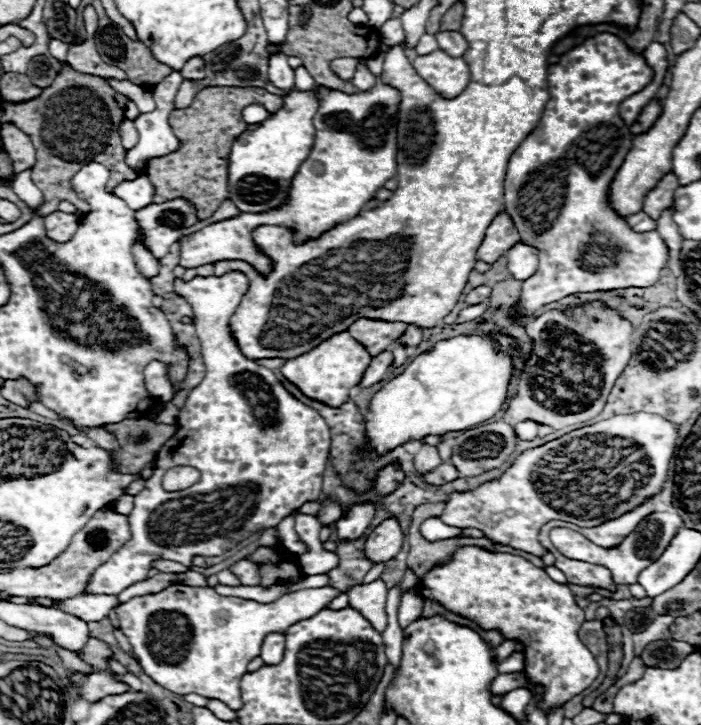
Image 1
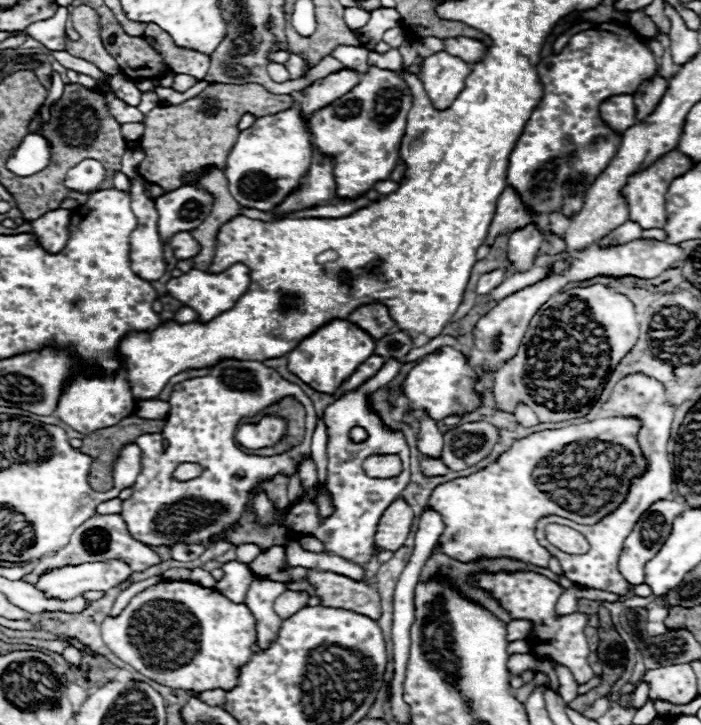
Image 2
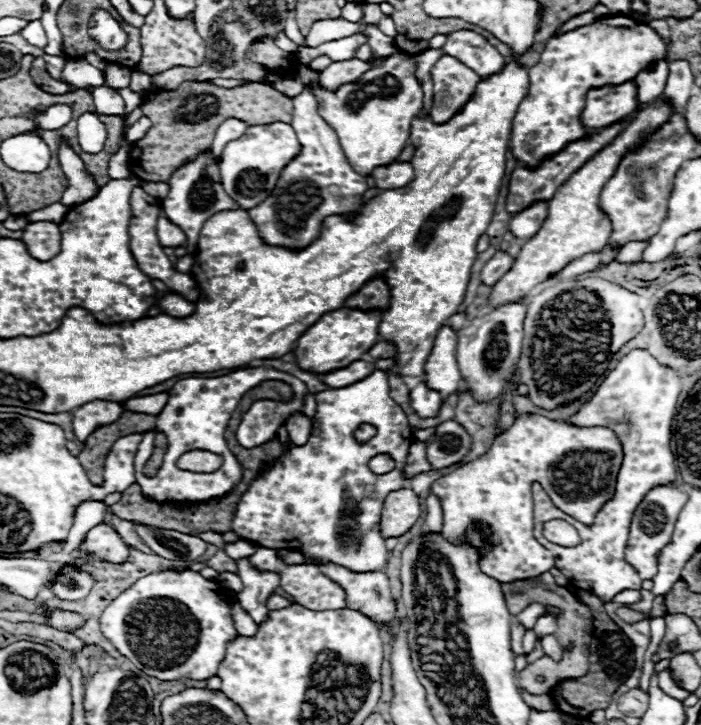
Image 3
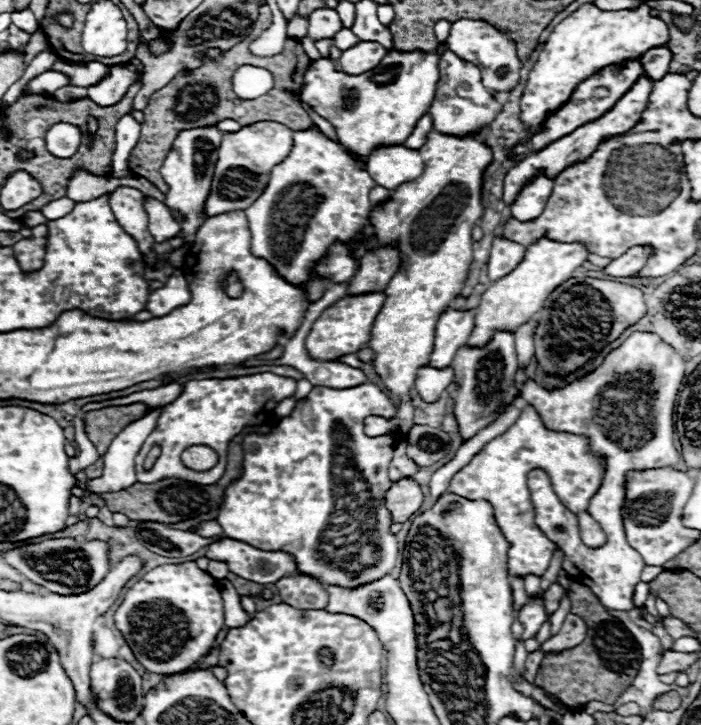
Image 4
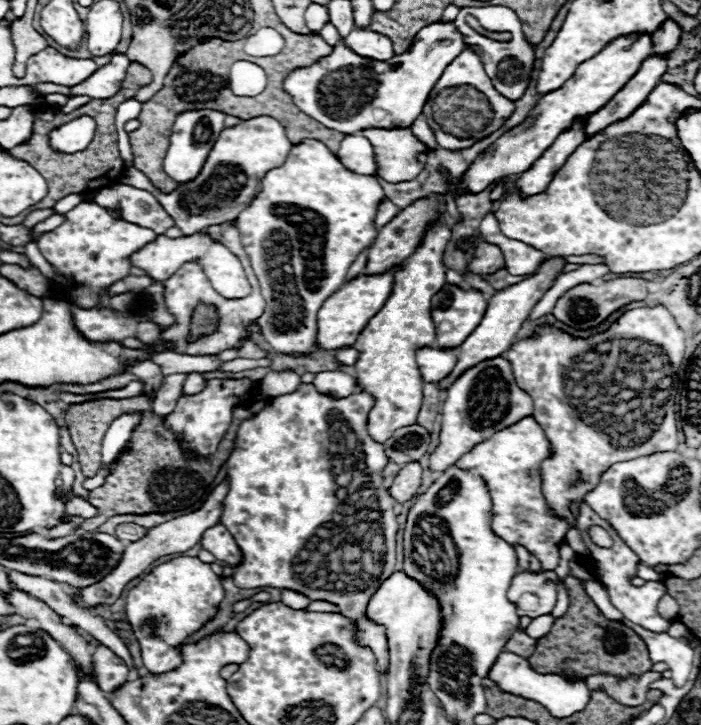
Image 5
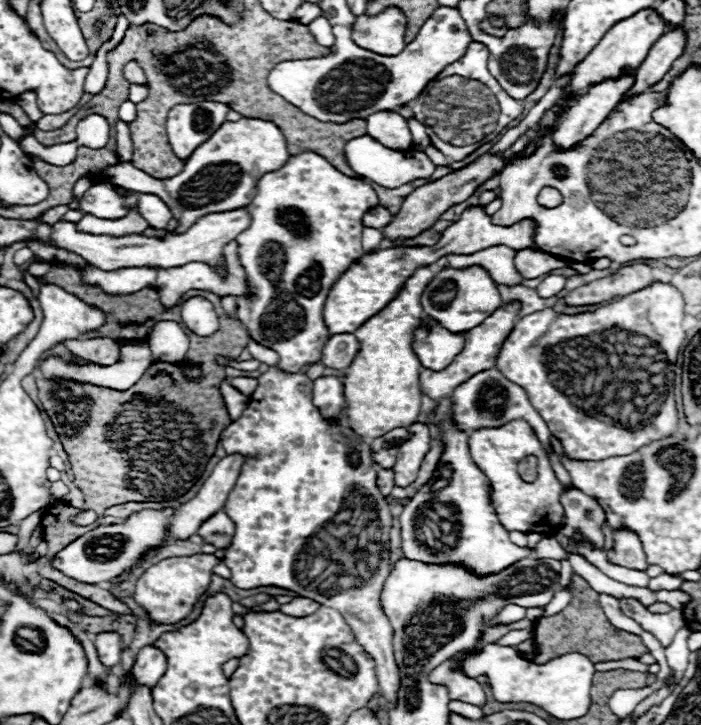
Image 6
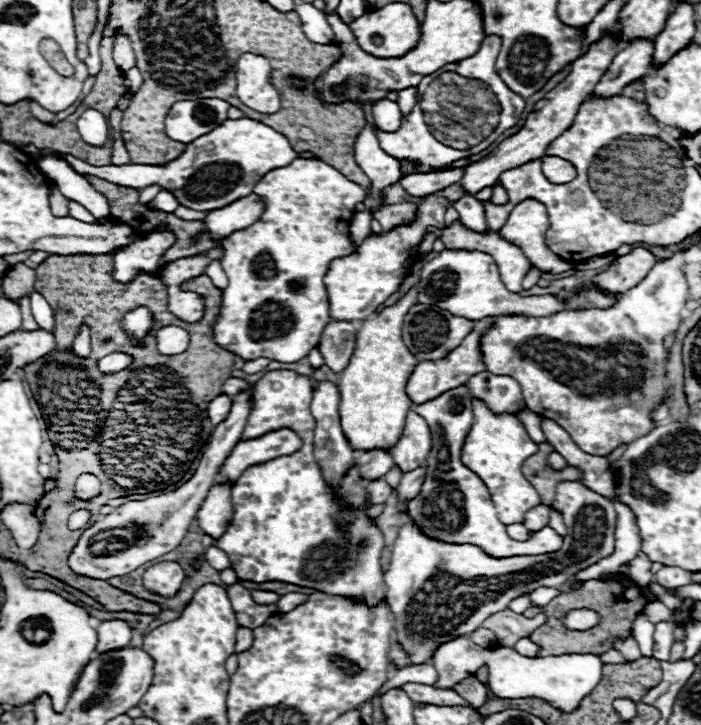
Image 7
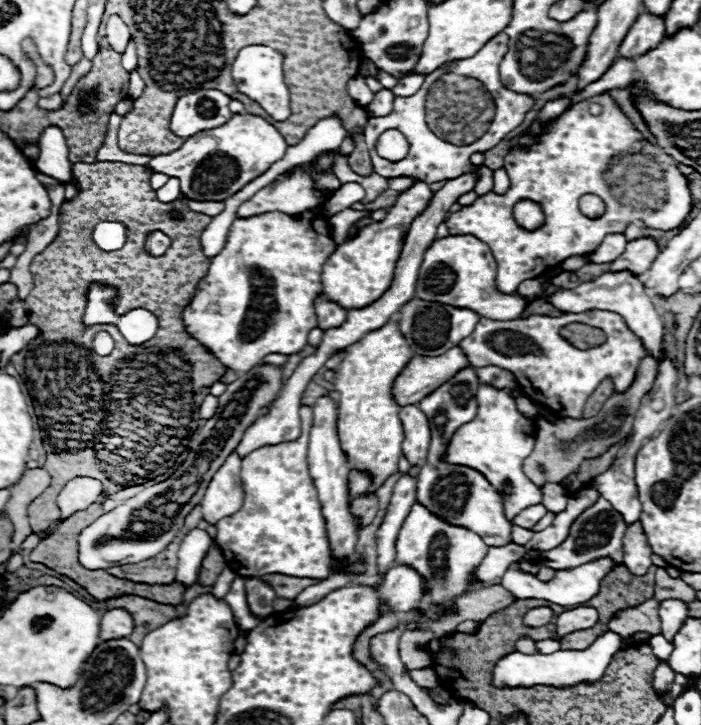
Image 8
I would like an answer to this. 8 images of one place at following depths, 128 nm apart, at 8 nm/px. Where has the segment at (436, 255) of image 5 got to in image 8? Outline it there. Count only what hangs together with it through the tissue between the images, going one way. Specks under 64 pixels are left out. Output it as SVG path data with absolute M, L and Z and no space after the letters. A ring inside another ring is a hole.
M390 320L380 330L374 330L360 342L352 344L338 366L334 380L334 392L338 394L338 438L350 468L372 476L372 486L366 494L376 492L388 476L398 472L404 432L398 418L400 406L394 402L390 386L412 356L414 354L400 334L398 324Z

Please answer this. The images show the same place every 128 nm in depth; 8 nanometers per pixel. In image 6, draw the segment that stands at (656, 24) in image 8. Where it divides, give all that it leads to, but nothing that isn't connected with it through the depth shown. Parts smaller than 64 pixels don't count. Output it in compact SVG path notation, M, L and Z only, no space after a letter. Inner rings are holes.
M624 72L620 78L606 78L604 82L588 88L588 92L584 96L580 96L580 100L564 114L558 132L552 136L556 140L556 144L560 144L560 148L568 150L572 148L572 144L588 138L592 134L592 130L598 128L600 122L606 120L608 112L612 112L612 108L616 108L616 104L622 100L624 92L628 92L634 86L634 72Z

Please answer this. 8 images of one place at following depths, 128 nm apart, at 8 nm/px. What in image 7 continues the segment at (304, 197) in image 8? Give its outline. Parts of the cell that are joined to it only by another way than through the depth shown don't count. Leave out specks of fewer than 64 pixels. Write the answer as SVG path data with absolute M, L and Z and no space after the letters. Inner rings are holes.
M252 192L250 196L244 196L224 208L212 210L204 218L204 222L208 224L212 240L224 240L234 230L248 228L252 222L260 218L262 212L264 212L264 200Z

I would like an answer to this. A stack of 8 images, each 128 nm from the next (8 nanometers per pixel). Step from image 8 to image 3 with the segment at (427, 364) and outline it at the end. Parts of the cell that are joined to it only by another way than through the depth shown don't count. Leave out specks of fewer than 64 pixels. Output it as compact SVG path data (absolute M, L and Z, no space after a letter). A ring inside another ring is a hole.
M656 102L654 106L644 108L634 120L628 122L628 128L624 128L624 132L620 132L620 136L616 136L616 140L612 140L604 150L600 150L576 174L572 174L568 178L568 182L564 182L556 190L556 194L548 202L548 216L540 228L540 232L536 232L536 236L532 236L532 240L528 240L522 246L512 268L492 286L492 292L488 294L490 308L498 308L498 306L514 302L514 300L518 302L524 296L530 296L530 292L538 284L542 284L550 276L558 274L572 260L576 260L584 254L590 254L590 252L600 252L604 248L604 244L612 232L612 226L610 226L610 220L604 216L604 212L598 208L600 190L602 190L604 182L608 182L612 178L622 154L628 150L636 150L642 144L640 132L654 130L656 124L662 124L664 120L668 120L668 112L672 112L672 110L664 102Z

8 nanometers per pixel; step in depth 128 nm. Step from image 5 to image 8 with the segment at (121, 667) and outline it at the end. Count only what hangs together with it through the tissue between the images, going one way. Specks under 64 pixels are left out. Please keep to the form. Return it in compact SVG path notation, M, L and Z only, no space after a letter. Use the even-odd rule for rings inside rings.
M114 608L108 610L102 616L102 624L100 624L100 640L112 640L116 636L130 636L134 628L134 620L132 614L124 608Z

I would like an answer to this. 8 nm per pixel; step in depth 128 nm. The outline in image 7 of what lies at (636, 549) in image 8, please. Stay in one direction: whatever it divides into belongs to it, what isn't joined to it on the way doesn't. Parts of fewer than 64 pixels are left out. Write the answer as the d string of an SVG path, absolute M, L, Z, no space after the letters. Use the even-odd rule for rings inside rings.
M638 552L638 556L628 564L628 572L630 572L632 580L636 580L636 584L648 586L652 580L650 566L652 566L652 562L648 560L648 556L644 552Z

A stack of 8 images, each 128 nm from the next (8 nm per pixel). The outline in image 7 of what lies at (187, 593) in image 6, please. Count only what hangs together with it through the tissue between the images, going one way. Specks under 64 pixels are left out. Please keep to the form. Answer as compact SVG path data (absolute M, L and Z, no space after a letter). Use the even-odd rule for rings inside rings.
M210 546L210 548L206 550L206 562L212 564L212 568L216 568L216 570L224 570L224 568L228 568L228 564L230 564L226 552L222 552L222 550L216 548L216 546ZM160 562L144 572L144 586L150 592L162 594L162 596L172 596L176 590L182 586L186 574L178 566L178 562Z

